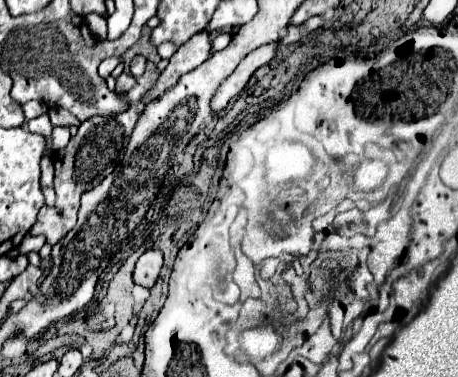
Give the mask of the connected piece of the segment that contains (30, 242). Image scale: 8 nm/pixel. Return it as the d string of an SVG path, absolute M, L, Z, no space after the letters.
M26 233L24 239L22 239L22 243L20 243L20 247L18 247L18 251L20 251L22 255L26 255L26 253L30 253L30 251L40 251L44 243L46 243L44 237L34 237L34 235Z

